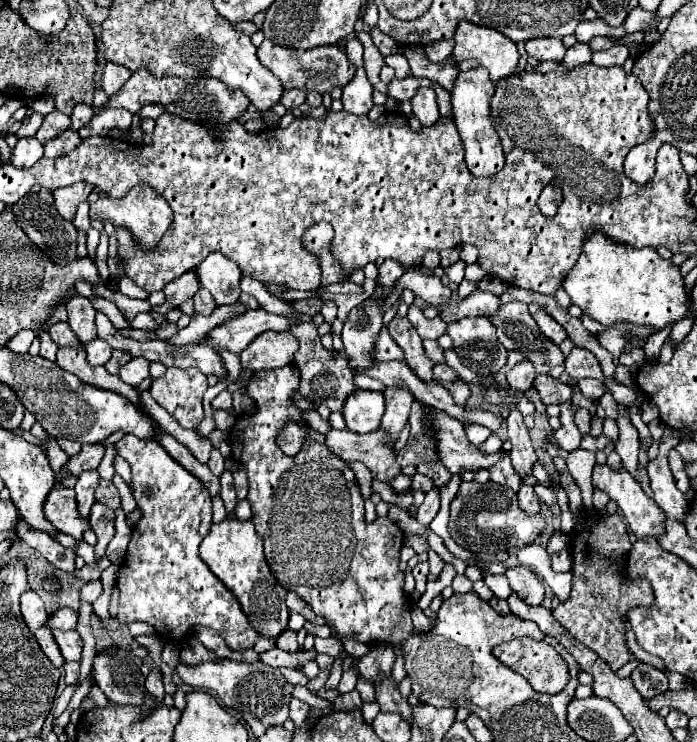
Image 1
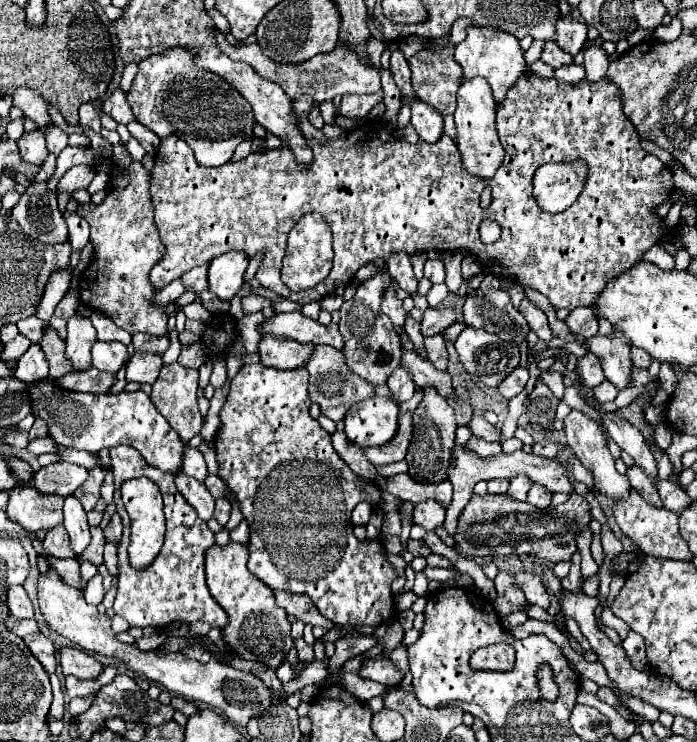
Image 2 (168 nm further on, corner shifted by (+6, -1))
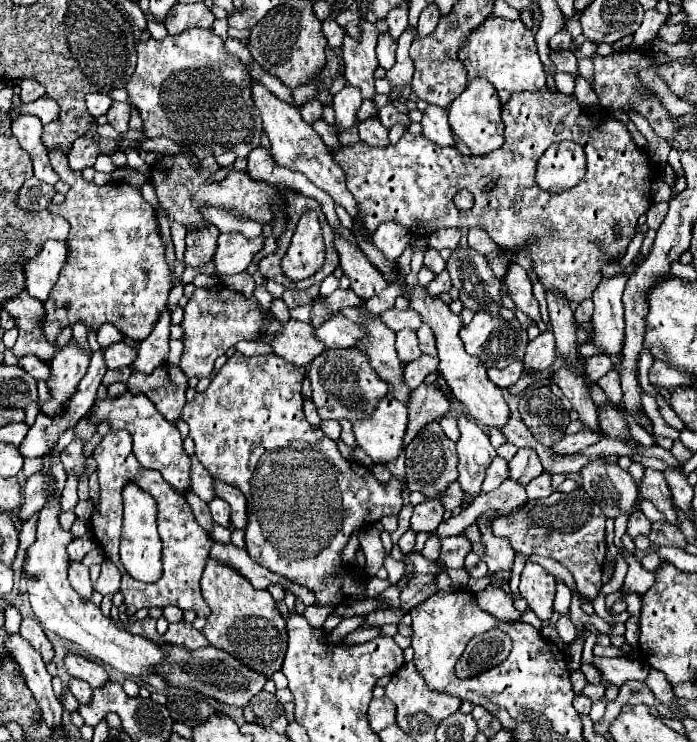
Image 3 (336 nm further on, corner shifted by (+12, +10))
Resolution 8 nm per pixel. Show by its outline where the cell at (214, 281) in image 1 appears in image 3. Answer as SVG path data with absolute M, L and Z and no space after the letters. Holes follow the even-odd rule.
M220 233L218 237L218 247L214 253L214 265L216 265L216 275L234 275L246 271L250 265L252 257L262 249L264 237L248 239L242 233Z

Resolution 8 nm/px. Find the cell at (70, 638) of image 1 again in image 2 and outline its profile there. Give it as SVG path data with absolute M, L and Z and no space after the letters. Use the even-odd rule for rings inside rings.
M62 648L60 664L64 676L76 676L80 680L96 680L102 674L102 664L80 648Z

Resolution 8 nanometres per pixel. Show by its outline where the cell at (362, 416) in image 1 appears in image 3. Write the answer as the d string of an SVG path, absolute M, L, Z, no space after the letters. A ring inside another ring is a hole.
M386 395L376 403L376 409L366 419L352 421L352 431L358 445L374 463L386 463L398 457L406 423L406 405L392 395Z

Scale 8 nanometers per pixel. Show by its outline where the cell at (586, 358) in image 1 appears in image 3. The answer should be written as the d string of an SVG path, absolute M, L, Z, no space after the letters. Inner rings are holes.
M592 355L584 361L584 369L586 369L588 377L592 377L592 381L598 381L602 375L606 375L610 371L610 361L606 357Z

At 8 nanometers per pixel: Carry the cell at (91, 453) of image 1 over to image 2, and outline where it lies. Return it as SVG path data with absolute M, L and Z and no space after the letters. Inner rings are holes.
M54 462L46 468L42 468L34 476L34 488L42 494L58 494L58 496L70 496L84 480L88 478L88 470L78 464L68 462Z

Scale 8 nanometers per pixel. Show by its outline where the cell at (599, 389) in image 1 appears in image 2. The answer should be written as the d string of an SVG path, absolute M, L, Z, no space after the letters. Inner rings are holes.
M604 380L600 386L594 388L594 396L598 402L612 402L618 396L618 388L608 380Z

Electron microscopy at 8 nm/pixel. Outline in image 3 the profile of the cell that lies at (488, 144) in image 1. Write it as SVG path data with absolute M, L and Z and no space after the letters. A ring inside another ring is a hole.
M470 79L466 89L452 101L452 105L448 109L450 127L468 145L472 155L488 155L488 153L496 151L498 145L502 145L502 137L504 137L502 125L504 123L500 119L500 109L502 109L502 105L496 97L496 89L492 85L488 85L488 81L484 81L484 79Z

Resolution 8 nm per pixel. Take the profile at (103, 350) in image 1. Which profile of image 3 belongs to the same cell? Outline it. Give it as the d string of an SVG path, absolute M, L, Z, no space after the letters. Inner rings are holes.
M112 343L104 347L104 361L108 369L120 369L124 365L130 365L136 359L136 349L128 347L126 343Z

